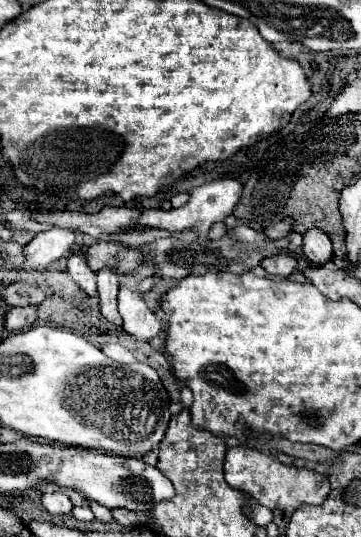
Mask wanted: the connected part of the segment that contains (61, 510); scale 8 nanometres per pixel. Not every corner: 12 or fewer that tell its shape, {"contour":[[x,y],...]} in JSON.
{"contour":[[45,493],[41,505],[51,515],[69,515],[73,503],[63,493]]}

